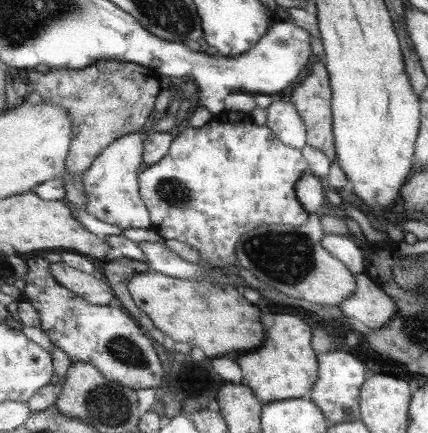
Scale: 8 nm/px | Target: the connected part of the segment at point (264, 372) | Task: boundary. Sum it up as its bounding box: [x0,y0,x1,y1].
[237,315,319,403]

